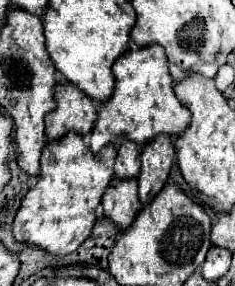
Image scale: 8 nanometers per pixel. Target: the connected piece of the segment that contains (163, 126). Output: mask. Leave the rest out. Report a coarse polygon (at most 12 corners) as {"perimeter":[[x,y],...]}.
{"perimeter":[[160,46],[116,60],[114,96],[88,138],[144,146],[178,136],[190,112]]}

